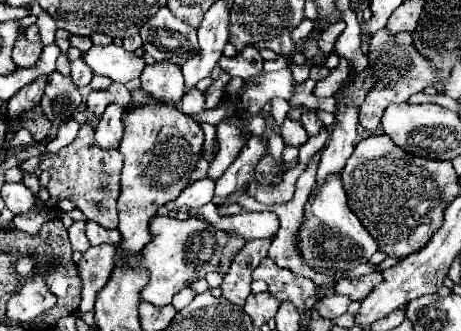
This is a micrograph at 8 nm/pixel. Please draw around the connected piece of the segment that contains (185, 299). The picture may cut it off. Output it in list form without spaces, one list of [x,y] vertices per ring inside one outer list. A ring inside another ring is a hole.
[[[185,287],[185,289],[181,289],[175,297],[173,297],[173,305],[175,305],[175,309],[177,311],[181,311],[183,307],[187,307],[191,301],[193,301],[193,297],[195,297],[197,293],[191,289],[191,287]]]

